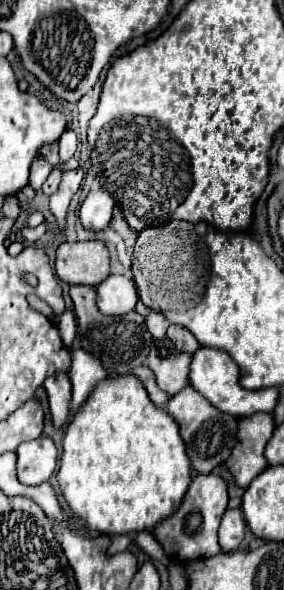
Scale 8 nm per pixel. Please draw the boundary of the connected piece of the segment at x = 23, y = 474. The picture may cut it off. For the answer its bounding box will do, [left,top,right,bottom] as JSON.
[17,437,57,485]

